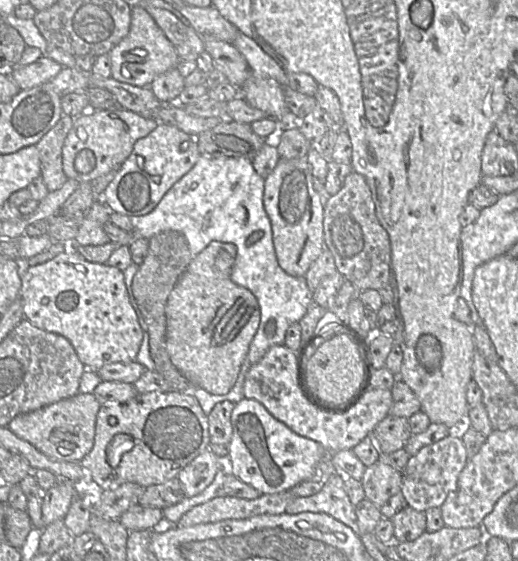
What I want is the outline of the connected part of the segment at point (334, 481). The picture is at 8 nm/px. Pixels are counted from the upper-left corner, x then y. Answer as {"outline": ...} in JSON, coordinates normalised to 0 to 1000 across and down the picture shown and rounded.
{"outline":[[[639,847],[614,879],[560,893],[550,914],[560,918],[585,913],[627,914],[676,939],[691,955],[697,941],[685,918],[685,902],[664,872],[664,852],[664,847]]]}

